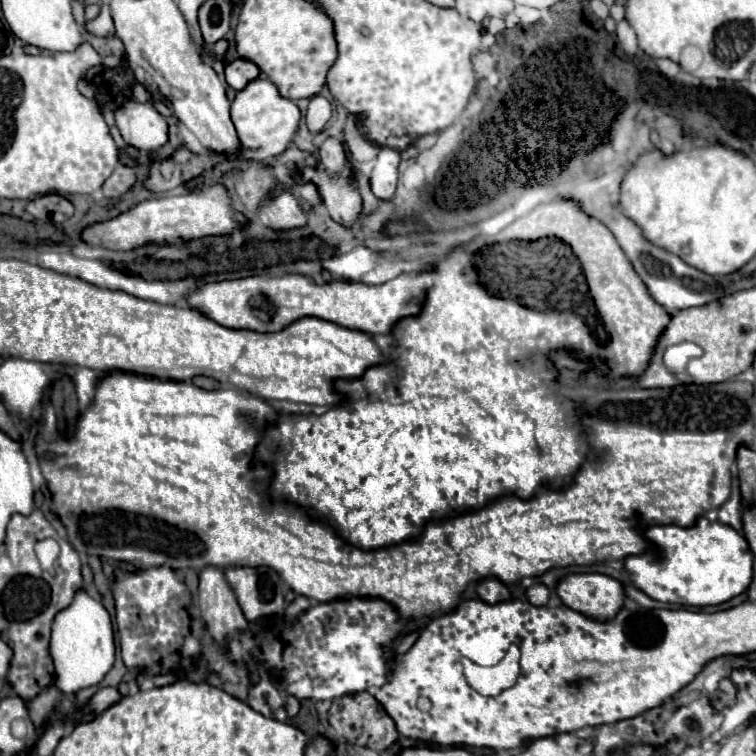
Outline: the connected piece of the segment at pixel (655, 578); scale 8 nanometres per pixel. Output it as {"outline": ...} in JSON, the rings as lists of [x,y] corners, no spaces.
{"outline":[[[699,518],[691,528],[679,528],[673,524],[651,526],[645,530],[645,538],[659,548],[659,554],[645,552],[641,556],[629,556],[625,560],[625,570],[629,572],[633,586],[637,586],[659,602],[681,606],[717,606],[743,594],[753,580],[753,552],[745,536],[721,522],[709,522],[707,518]]]}

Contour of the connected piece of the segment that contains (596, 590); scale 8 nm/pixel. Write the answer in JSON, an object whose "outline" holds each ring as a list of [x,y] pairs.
{"outline":[[[571,574],[559,582],[557,594],[569,608],[593,620],[615,618],[627,600],[623,584],[603,574]]]}

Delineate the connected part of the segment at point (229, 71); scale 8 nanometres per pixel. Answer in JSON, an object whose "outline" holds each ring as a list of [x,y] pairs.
{"outline":[[[237,58],[233,60],[231,64],[227,64],[225,68],[225,78],[227,78],[227,84],[235,90],[241,90],[245,88],[245,84],[249,84],[251,80],[255,80],[259,76],[259,68],[249,62],[249,60],[243,60],[243,58]]]}

